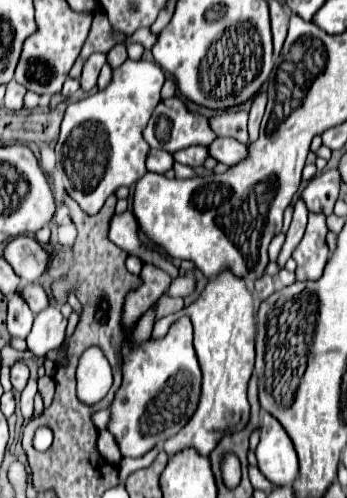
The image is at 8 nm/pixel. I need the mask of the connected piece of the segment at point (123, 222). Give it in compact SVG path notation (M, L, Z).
M125 211L123 215L113 215L109 239L115 245L119 245L123 251L127 251L129 255L141 257L143 263L153 263L153 265L161 267L163 271L167 271L171 275L172 279L179 276L178 268L171 263L171 259L165 253L161 253L157 247L153 247L151 243L145 243L139 237L139 225L131 211Z

